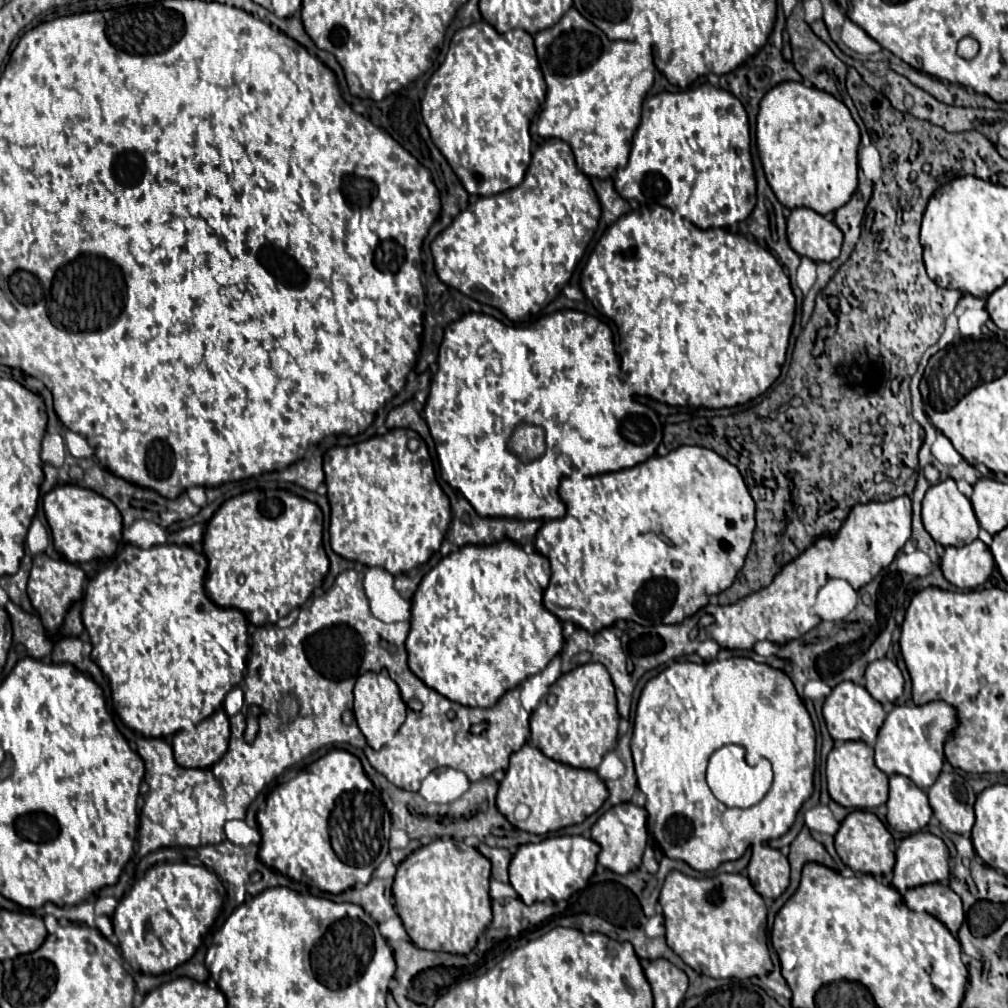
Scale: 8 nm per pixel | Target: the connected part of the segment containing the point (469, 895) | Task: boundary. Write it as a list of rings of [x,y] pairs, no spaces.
[[[451,837],[435,839],[429,845],[413,851],[399,867],[393,881],[393,897],[397,913],[403,921],[403,927],[409,939],[427,951],[443,951],[451,955],[467,955],[479,935],[491,923],[491,897],[489,897],[489,879],[491,879],[491,863],[475,849],[465,845],[463,841],[455,841]]]

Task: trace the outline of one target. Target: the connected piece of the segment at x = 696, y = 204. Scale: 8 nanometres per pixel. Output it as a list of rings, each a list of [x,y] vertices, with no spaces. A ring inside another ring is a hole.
[[[703,83],[695,89],[687,89],[687,91],[679,91],[679,93],[659,93],[653,97],[647,97],[643,103],[643,115],[641,115],[641,123],[639,129],[635,133],[631,141],[631,149],[629,153],[629,163],[627,167],[619,169],[615,173],[615,189],[621,197],[631,197],[643,205],[661,205],[667,207],[671,211],[679,211],[685,219],[693,221],[693,225],[701,227],[701,229],[709,229],[709,227],[727,227],[733,223],[739,223],[743,219],[749,217],[749,213],[755,207],[755,175],[753,175],[753,163],[751,163],[751,135],[749,135],[749,121],[747,121],[747,113],[745,107],[741,105],[741,101],[737,97],[733,97],[729,91],[725,89],[715,89],[709,83]]]

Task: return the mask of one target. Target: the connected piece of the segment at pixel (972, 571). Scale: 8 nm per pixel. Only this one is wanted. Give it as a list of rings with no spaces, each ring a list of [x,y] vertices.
[[[975,539],[963,547],[945,547],[941,571],[955,587],[975,589],[989,579],[993,571],[993,555],[981,539]]]

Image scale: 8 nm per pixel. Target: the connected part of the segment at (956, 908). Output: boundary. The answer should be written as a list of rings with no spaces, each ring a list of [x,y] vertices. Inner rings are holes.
[[[929,883],[909,889],[905,895],[905,905],[911,911],[925,911],[937,917],[953,935],[963,923],[963,905],[959,895],[947,883]]]

